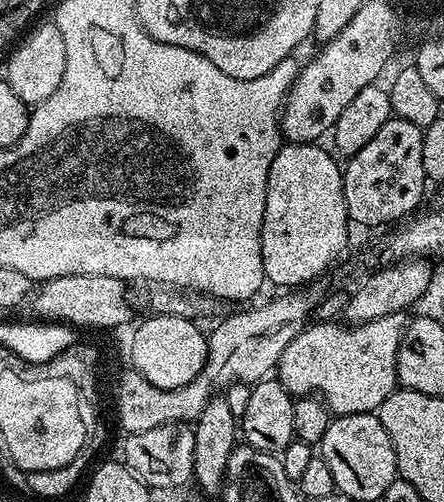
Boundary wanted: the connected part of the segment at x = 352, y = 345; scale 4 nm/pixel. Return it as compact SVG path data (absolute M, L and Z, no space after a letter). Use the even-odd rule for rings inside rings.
M401 312L388 314L388 318L376 318L376 322L352 324L341 322L333 324L326 320L323 324L311 323L284 350L278 359L276 379L282 383L291 396L301 398L304 396L317 396L322 403L330 409L334 416L347 416L348 414L377 413L378 408L399 387L398 371L396 370L396 356L400 350L402 333L406 331L407 317Z

